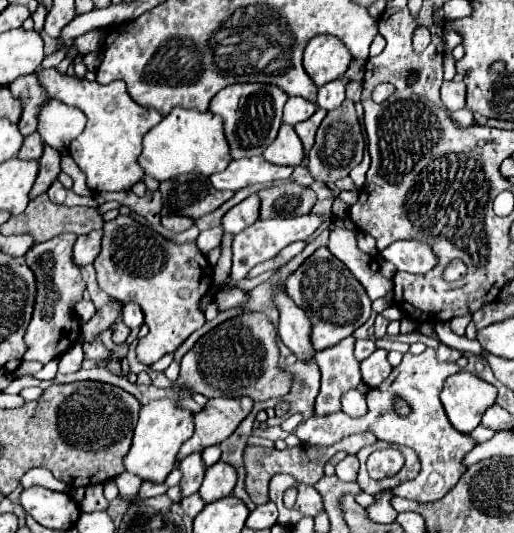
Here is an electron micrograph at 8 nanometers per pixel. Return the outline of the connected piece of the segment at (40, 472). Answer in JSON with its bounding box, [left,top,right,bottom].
[21,468,70,492]

